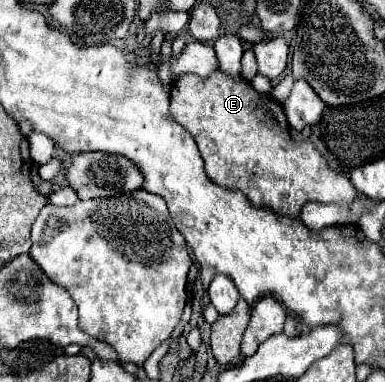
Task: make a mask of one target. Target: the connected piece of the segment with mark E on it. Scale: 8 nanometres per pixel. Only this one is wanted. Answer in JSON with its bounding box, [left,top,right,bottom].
[171,70,357,218]

